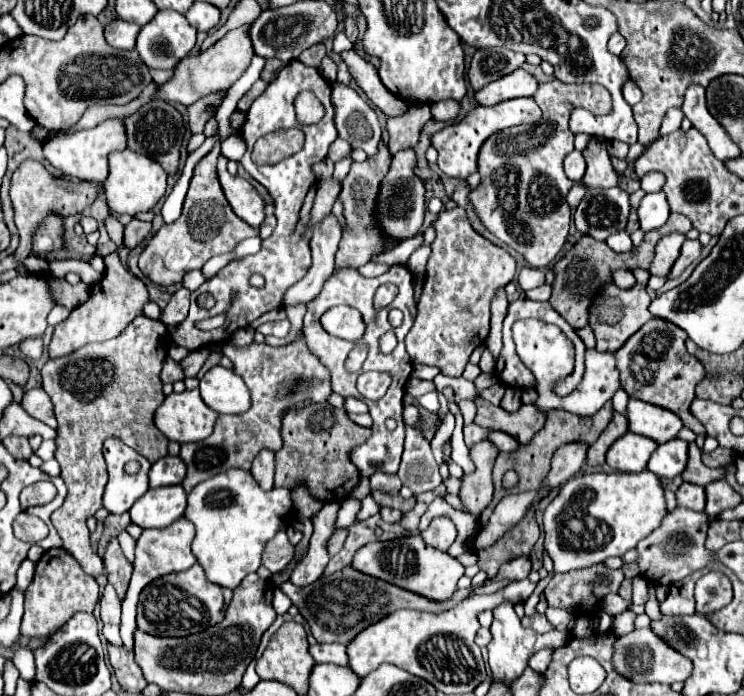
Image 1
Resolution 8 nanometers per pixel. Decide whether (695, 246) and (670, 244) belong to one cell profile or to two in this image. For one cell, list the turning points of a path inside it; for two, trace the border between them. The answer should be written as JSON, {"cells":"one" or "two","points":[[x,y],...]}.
{"cells":"two","points":[[666,276],[669,274],[671,267],[673,267],[673,263],[677,260],[681,247],[683,246],[683,243],[686,240]]}

